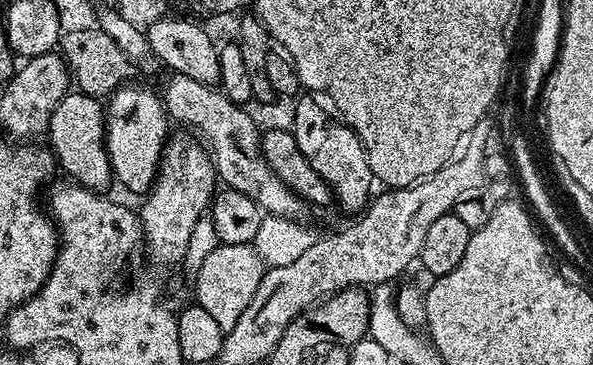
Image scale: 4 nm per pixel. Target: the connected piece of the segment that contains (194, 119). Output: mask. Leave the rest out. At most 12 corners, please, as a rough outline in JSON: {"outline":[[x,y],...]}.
{"outline":[[171,74],[167,116],[204,131],[217,178],[267,214],[304,201],[270,170],[251,115]]}

